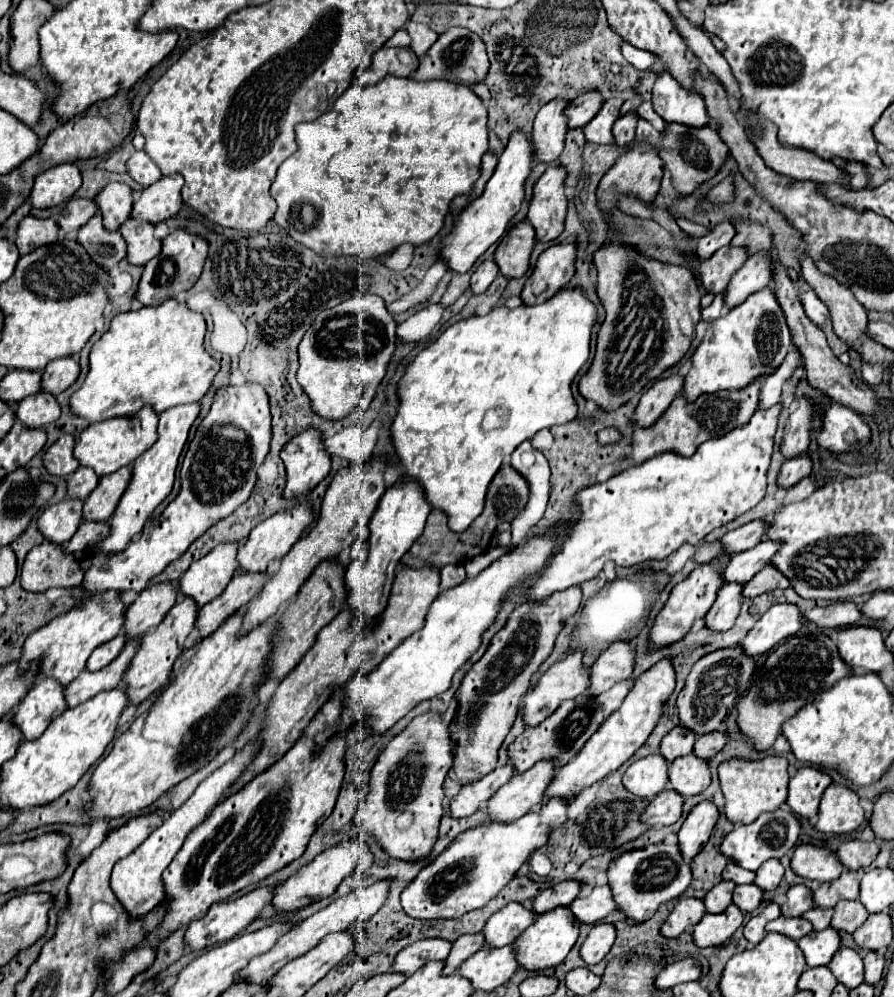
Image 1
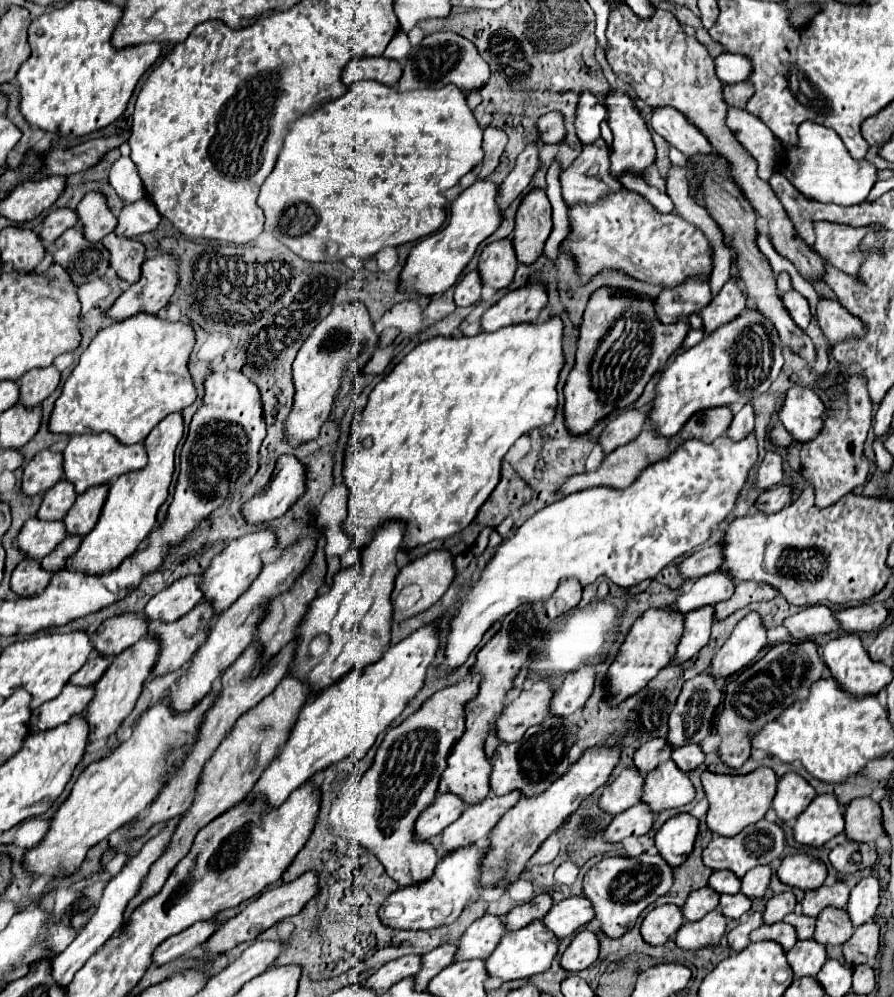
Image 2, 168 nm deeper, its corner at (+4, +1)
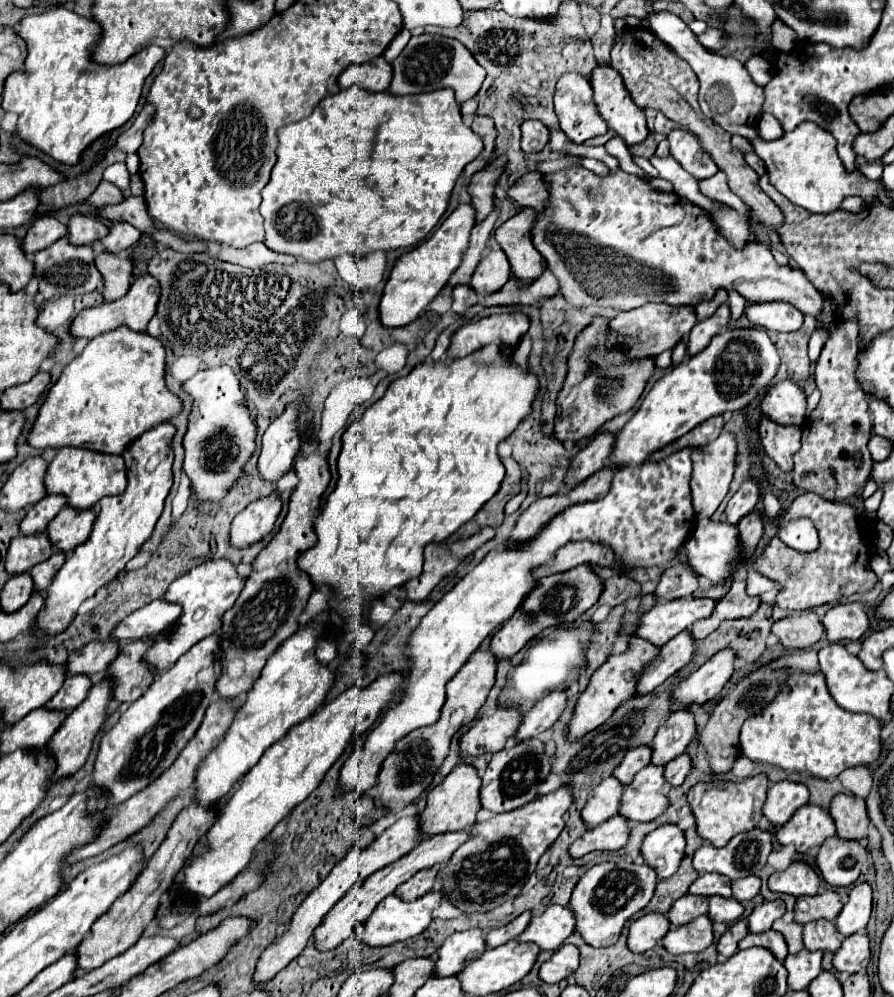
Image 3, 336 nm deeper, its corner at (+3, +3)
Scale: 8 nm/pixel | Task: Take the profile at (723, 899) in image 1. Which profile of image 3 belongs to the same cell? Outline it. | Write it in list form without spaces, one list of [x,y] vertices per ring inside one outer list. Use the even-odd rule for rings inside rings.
[[[685,894],[671,906],[667,918],[673,926],[681,926],[681,924],[687,924],[687,922],[707,914],[707,910],[709,910],[709,898],[707,896]]]

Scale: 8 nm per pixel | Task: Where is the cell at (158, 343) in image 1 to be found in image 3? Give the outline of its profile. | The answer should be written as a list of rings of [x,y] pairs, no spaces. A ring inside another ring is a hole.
[[[119,326],[93,338],[87,348],[65,366],[59,382],[49,390],[45,404],[29,434],[29,444],[35,448],[63,448],[63,446],[87,446],[105,454],[121,454],[143,432],[167,422],[183,410],[183,402],[173,394],[165,382],[165,346],[159,338],[147,332],[135,332],[127,326]]]

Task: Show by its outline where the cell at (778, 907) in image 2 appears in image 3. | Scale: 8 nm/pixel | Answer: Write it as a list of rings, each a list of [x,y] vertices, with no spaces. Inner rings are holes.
[[[773,900],[773,902],[763,902],[761,906],[755,906],[751,916],[747,918],[749,932],[767,932],[771,930],[773,922],[785,914],[785,902],[783,900]]]

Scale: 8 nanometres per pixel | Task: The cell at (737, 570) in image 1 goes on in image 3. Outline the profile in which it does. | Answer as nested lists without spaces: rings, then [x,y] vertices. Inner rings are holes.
[[[685,596],[677,600],[657,602],[649,612],[645,612],[639,618],[639,628],[635,630],[635,634],[647,638],[657,646],[663,646],[681,630],[691,628],[695,620],[711,616],[713,610],[715,610],[713,598]]]

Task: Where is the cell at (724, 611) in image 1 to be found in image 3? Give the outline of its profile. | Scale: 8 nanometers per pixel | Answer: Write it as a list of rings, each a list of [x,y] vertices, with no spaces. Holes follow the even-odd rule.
[[[683,630],[679,632],[679,636],[671,638],[661,648],[659,656],[645,668],[645,674],[637,684],[637,694],[647,694],[655,690],[659,684],[663,684],[669,676],[677,674],[685,664],[691,662],[695,650],[697,650],[697,642],[695,638],[691,638],[689,630]]]

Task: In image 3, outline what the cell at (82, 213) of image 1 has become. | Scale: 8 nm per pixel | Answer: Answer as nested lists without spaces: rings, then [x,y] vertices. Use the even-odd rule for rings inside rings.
[[[43,216],[33,222],[27,236],[23,238],[23,250],[27,256],[51,246],[59,238],[67,236],[67,226],[53,216]]]

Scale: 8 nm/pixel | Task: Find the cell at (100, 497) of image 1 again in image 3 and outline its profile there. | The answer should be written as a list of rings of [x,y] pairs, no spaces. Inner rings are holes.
[[[65,506],[47,526],[47,536],[59,550],[71,552],[75,546],[83,544],[89,538],[93,522],[95,522],[93,508],[75,510],[71,506]]]

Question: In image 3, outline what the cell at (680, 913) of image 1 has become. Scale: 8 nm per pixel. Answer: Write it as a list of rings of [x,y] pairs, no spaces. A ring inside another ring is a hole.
[[[661,912],[645,914],[631,922],[627,946],[633,952],[647,952],[663,940],[663,936],[669,932],[669,928],[671,928],[671,922],[667,920],[665,914],[661,914]]]

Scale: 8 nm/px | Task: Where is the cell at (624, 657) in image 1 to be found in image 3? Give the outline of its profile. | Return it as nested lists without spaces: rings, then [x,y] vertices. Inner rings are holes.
[[[553,690],[543,700],[539,700],[525,716],[515,740],[525,740],[527,736],[539,736],[543,730],[551,728],[563,710],[567,708],[567,690]]]

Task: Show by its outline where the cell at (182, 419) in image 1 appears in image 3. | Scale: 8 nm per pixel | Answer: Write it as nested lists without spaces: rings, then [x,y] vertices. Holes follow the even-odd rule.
[[[163,422],[143,436],[135,440],[125,452],[125,464],[127,464],[127,488],[123,494],[103,498],[99,504],[97,520],[93,524],[93,532],[85,544],[79,544],[75,548],[63,568],[57,572],[55,580],[47,588],[47,598],[45,598],[45,608],[43,614],[39,614],[37,622],[39,628],[43,630],[45,636],[53,636],[69,626],[73,620],[77,608],[81,602],[89,596],[93,596],[101,586],[109,584],[121,570],[125,570],[125,564],[139,552],[139,548],[145,543],[145,540],[153,534],[155,524],[163,512],[163,502],[171,490],[173,484],[173,436],[177,428],[169,422]],[[151,456],[159,456],[159,466],[155,470],[147,470],[147,462]]]

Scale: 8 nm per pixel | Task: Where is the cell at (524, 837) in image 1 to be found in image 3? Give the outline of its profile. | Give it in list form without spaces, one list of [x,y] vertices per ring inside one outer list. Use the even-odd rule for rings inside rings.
[[[441,888],[431,890],[431,892],[423,894],[421,898],[413,900],[413,902],[407,902],[407,900],[391,894],[381,904],[377,904],[373,914],[367,918],[365,926],[357,928],[357,936],[359,936],[359,940],[363,940],[369,946],[387,946],[387,944],[393,944],[393,942],[399,942],[399,940],[413,938],[413,936],[421,934],[431,924],[433,910],[437,906],[441,906],[443,902],[447,902],[447,894]]]

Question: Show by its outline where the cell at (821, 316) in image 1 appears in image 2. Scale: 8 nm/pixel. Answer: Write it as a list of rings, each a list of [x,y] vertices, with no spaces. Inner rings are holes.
[[[788,290],[788,292],[778,292],[784,308],[788,310],[790,318],[794,320],[794,324],[798,324],[802,330],[806,330],[806,326],[810,324],[812,320],[812,314],[810,314],[810,304],[808,300],[798,294],[796,290]]]

